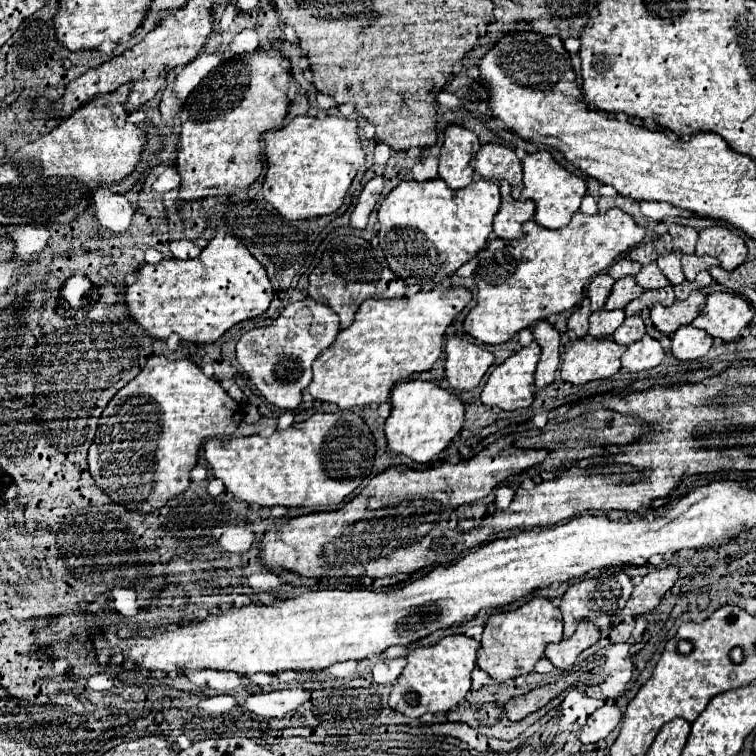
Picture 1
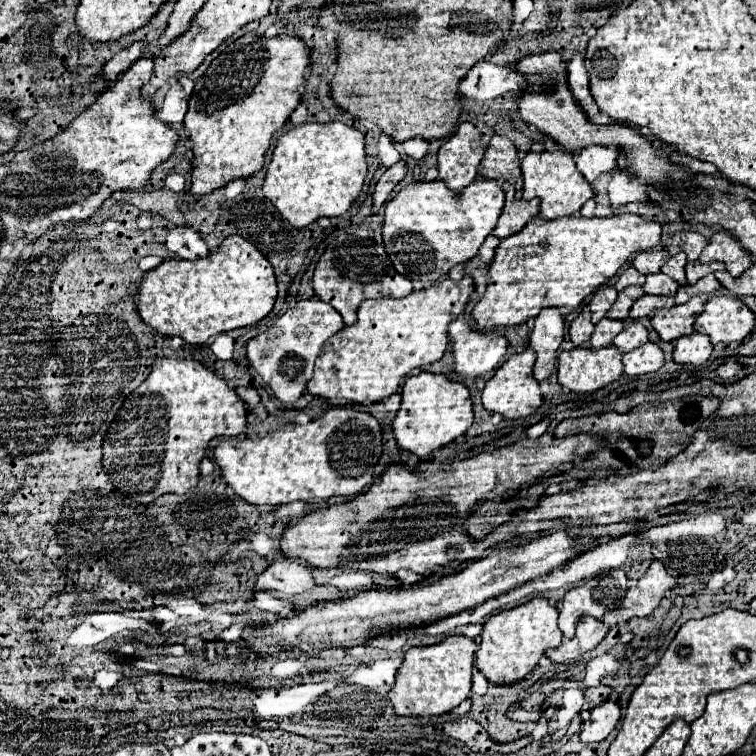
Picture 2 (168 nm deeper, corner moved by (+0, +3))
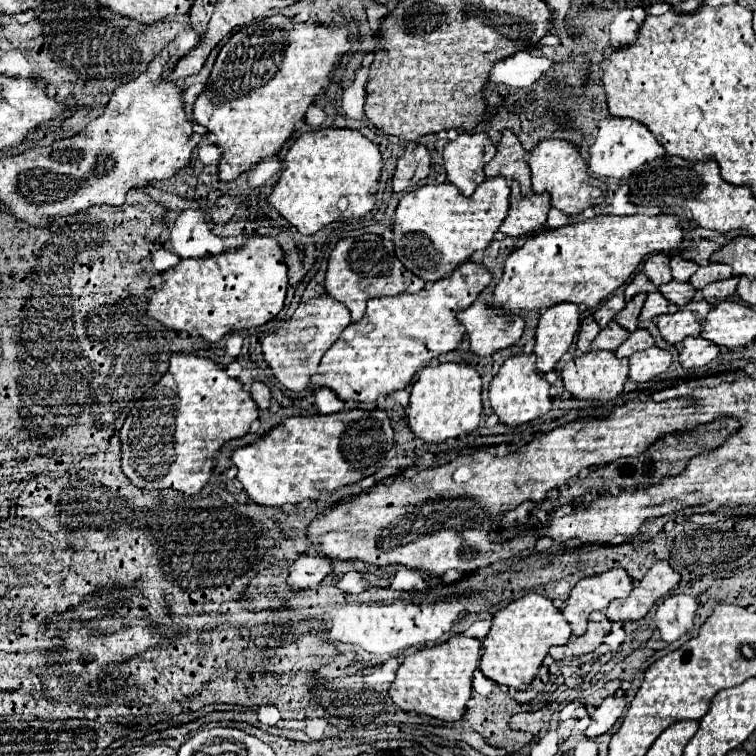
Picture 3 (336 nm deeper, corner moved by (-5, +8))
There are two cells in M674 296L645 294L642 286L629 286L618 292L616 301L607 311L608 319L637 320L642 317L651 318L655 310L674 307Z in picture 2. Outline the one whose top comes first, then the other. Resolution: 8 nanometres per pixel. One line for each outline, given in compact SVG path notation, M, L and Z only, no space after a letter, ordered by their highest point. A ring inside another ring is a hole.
M639 285L629 286L618 292L617 299L613 302L609 311L607 311L606 317L608 319L629 320L631 306L644 294L645 290Z
M644 294L633 303L633 306L631 306L631 310L629 310L629 319L637 320L642 317L651 318L655 310L669 309L675 305L676 301L674 296Z

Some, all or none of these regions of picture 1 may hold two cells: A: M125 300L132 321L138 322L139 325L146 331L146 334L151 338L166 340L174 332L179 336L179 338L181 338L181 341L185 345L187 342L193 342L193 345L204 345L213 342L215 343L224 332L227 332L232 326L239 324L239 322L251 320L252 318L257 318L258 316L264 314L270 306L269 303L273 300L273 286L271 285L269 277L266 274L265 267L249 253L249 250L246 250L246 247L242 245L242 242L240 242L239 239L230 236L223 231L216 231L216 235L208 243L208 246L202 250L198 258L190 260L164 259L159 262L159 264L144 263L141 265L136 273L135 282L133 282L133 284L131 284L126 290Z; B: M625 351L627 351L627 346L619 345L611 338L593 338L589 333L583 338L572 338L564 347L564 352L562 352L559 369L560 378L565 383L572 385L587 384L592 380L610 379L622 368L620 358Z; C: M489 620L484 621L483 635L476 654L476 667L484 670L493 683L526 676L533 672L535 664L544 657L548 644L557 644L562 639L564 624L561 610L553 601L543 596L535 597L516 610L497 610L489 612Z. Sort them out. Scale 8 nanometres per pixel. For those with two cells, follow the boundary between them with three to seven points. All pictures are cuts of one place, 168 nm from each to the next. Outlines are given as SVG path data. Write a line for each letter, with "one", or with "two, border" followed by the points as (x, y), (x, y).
A: one
B: one
C: one

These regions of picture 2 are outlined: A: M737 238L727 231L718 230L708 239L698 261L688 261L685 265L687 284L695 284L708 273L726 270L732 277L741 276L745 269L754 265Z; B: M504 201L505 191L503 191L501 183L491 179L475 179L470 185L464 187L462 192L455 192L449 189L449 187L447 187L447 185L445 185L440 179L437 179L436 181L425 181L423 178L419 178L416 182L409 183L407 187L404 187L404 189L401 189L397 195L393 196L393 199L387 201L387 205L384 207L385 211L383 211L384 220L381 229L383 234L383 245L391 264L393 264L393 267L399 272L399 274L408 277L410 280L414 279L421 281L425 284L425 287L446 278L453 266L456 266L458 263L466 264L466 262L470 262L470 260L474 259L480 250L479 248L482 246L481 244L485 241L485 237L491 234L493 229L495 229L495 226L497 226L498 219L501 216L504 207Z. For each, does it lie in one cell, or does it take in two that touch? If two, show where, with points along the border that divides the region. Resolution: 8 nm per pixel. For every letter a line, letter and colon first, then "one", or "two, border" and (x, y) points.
A: two, border (698, 261), (710, 262), (712, 260), (720, 260), (726, 269)
B: one

